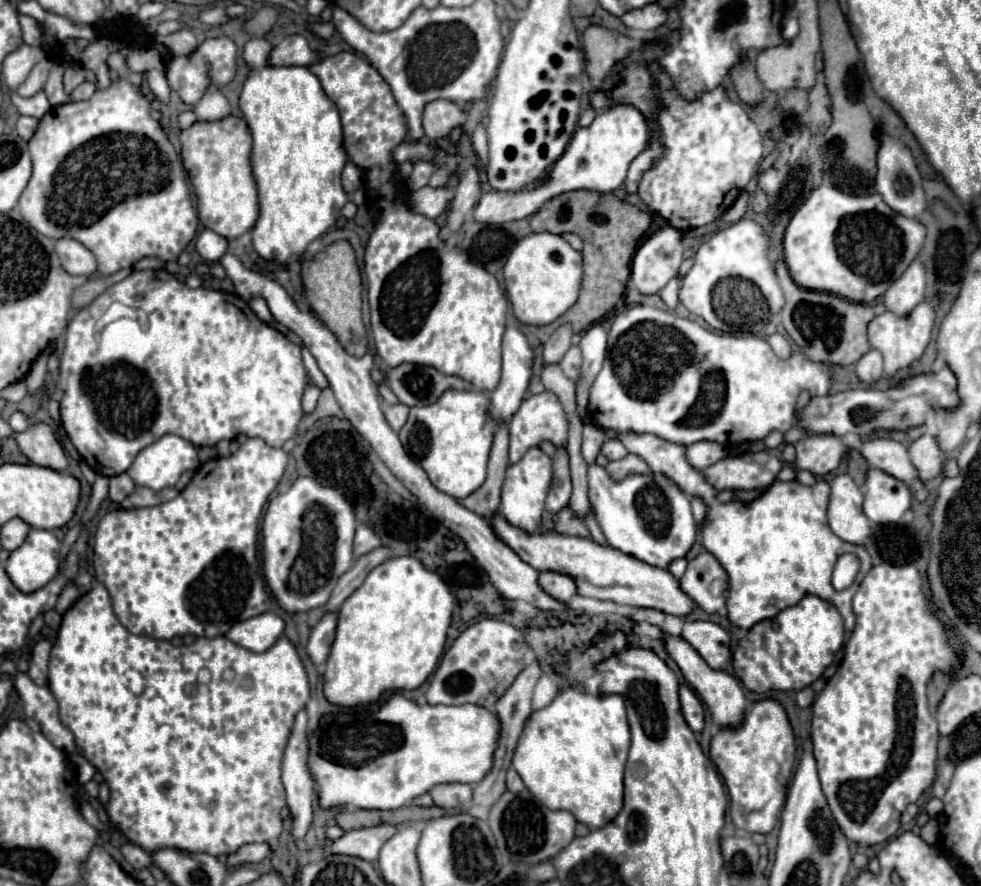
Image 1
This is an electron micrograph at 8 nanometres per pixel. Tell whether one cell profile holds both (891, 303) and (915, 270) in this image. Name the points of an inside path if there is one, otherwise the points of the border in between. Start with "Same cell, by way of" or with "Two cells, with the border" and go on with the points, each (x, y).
Same cell, by way of (900, 285)

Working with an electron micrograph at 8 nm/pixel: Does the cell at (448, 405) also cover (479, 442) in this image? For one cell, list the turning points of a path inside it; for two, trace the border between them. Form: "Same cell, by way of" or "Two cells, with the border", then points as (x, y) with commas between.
Same cell, by way of (458, 409), (463, 439)

